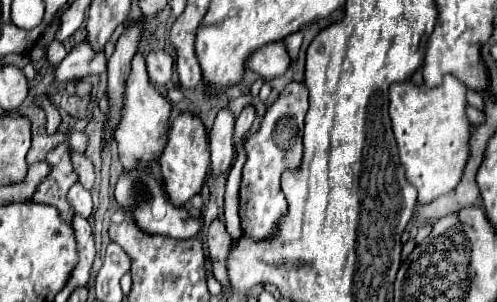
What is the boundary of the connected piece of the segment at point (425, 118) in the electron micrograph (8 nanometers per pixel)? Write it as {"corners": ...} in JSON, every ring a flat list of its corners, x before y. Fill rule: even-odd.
{"corners":[[445,76,441,86,417,86,411,80,395,82,389,90,389,116,401,154,407,180,419,190,419,204,431,204,441,194,451,192,469,160,471,122,467,118,467,86,453,76]]}

